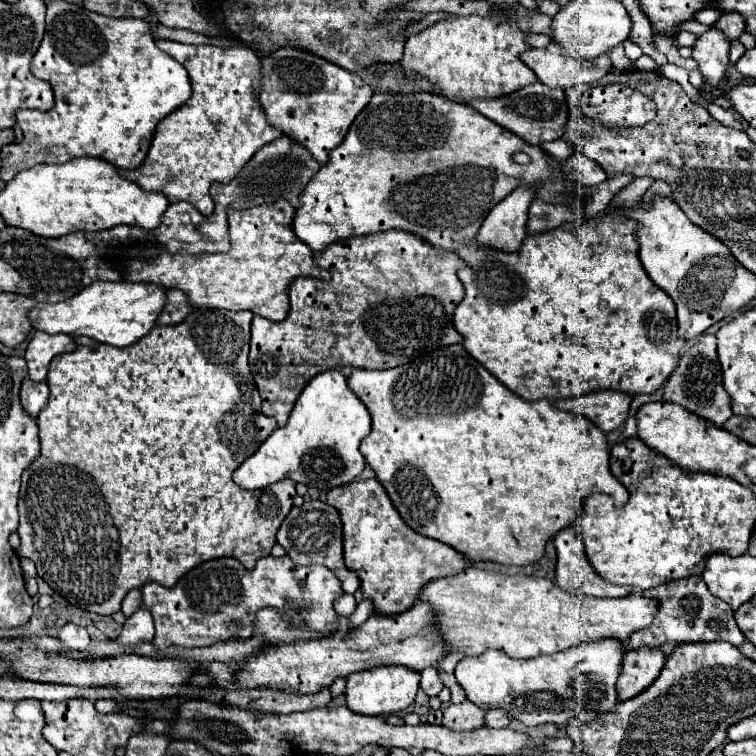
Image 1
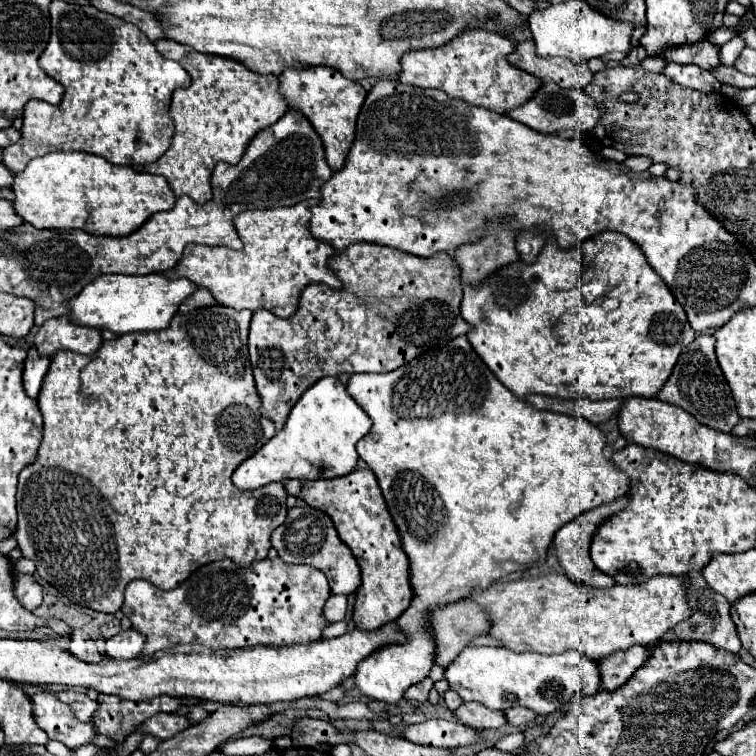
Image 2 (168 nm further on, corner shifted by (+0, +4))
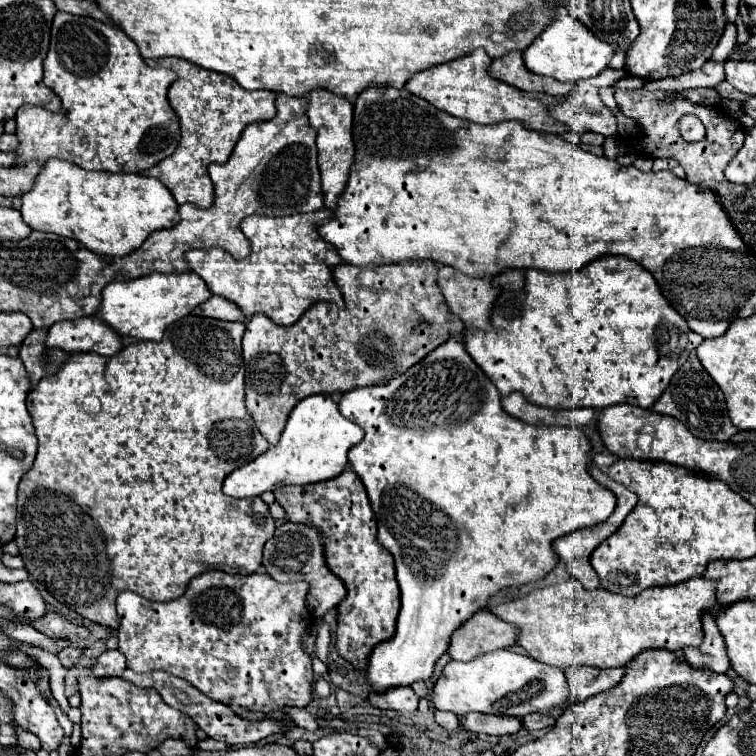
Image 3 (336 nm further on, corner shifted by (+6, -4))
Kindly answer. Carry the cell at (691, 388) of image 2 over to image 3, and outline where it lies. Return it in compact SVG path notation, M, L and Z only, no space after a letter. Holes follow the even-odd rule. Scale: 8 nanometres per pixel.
M690 355L690 359L680 367L680 371L672 377L670 385L666 387L666 391L654 403L652 409L658 413L666 413L666 415L680 419L692 431L692 435L696 435L700 439L728 441L732 435L738 433L738 429L732 425L732 421L728 417L726 401L724 401L720 387L706 373L706 369L702 367L702 363L698 361L696 355Z

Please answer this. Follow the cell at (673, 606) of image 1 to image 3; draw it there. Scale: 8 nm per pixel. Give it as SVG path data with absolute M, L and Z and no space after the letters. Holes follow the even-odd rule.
M702 613L702 633L704 639L698 647L684 647L684 659L692 667L708 667L716 673L726 673L730 669L730 659L726 653L724 637L716 625L714 613Z

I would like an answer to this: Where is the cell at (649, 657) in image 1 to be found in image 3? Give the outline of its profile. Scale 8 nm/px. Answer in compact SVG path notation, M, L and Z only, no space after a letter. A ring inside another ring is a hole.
M568 667L568 681L576 699L588 699L602 691L612 689L624 673L626 667L614 669L598 669L598 667Z

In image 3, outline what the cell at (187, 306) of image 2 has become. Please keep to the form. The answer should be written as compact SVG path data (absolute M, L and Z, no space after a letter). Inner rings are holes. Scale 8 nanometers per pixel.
M212 295L208 301L198 305L198 309L194 309L192 313L222 319L222 321L244 321L244 315L240 313L240 309L234 307L234 303L226 301L224 297L218 297L218 295Z

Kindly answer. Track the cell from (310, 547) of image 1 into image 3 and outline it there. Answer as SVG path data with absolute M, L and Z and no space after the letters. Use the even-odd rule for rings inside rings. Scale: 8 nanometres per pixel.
M284 521L276 527L276 533L272 539L266 541L264 545L264 561L262 565L266 567L266 573L274 577L278 583L290 583L290 581L306 581L310 583L308 591L308 607L316 617L322 617L328 609L338 607L338 603L346 597L346 585L330 573L326 565L326 555L324 555L324 537L318 527L310 525L300 525L300 523L290 523Z

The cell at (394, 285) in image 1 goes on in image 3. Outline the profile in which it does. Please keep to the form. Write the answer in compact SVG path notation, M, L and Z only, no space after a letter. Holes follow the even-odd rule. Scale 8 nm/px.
M420 261L420 265L396 263L372 267L340 263L334 267L332 275L344 295L344 309L338 309L326 301L318 301L294 325L276 325L266 315L254 315L246 323L246 333L242 339L242 353L246 363L246 409L260 433L272 445L278 441L288 413L304 397L314 393L344 393L354 387L386 383L410 369L414 363L422 361L430 351L446 343L454 333L464 331L464 323L448 309L442 299L444 295L436 283L438 267L434 261Z

